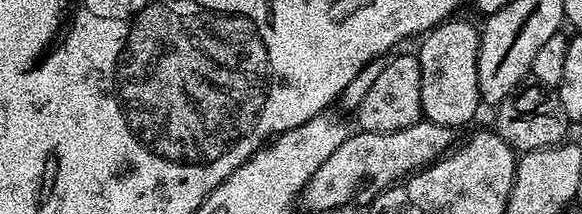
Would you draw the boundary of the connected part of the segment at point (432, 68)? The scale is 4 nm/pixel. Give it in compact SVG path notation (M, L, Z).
M452 17L433 27L419 40L418 58L422 69L423 118L443 127L461 129L482 107L478 89L480 31L461 17Z

